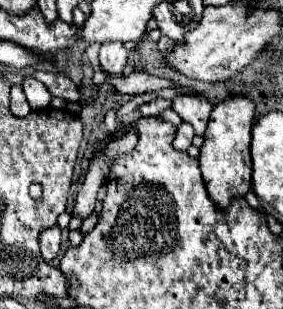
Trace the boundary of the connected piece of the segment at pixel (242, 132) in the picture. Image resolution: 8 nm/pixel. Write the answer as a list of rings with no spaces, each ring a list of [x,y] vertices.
[[[228,95],[212,109],[198,161],[210,199],[214,199],[218,207],[228,207],[234,197],[246,195],[252,187],[250,133],[254,125],[254,109],[256,109],[254,101],[244,95]]]

